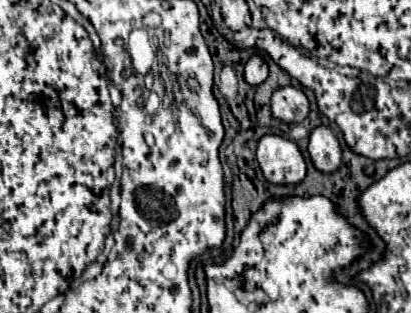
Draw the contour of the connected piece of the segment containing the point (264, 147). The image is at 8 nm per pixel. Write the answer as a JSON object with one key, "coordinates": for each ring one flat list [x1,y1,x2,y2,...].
{"coordinates":[[263,135,257,145,257,161,267,181,299,183,305,177,305,159,295,141,281,135]]}

